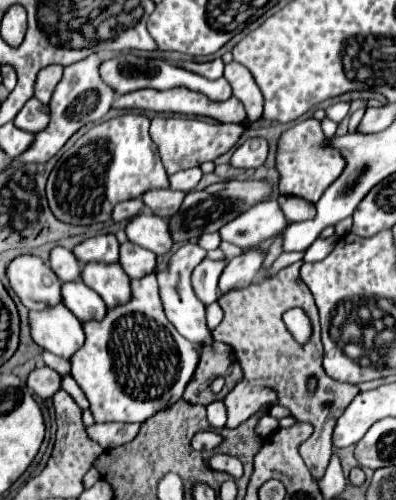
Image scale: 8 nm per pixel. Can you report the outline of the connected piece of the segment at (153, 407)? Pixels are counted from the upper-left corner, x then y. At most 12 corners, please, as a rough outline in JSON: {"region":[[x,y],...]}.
{"region":[[155,272],[81,322],[71,376],[95,422],[143,422],[183,396],[199,352]]}

